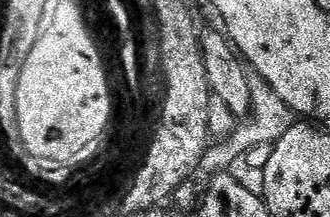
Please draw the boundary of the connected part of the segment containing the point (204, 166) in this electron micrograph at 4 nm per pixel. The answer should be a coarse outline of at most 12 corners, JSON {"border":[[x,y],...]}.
{"border":[[245,65],[251,113],[208,145],[191,180],[206,186],[252,148],[285,136],[297,115]]}

